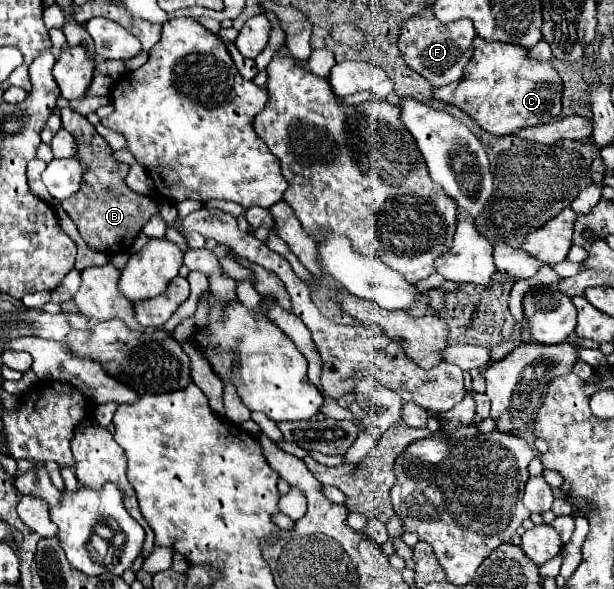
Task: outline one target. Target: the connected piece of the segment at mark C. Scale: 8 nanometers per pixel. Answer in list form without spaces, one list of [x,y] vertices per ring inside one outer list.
[[[476,37],[474,55],[464,67],[464,75],[458,81],[458,85],[454,87],[454,83],[450,83],[444,87],[436,87],[432,95],[434,99],[456,105],[460,111],[468,113],[484,131],[492,135],[510,135],[516,129],[524,129],[540,123],[554,123],[562,111],[562,91],[564,91],[562,79],[550,61],[530,59],[528,49],[522,45],[512,45],[502,41],[484,41],[482,37]]]

